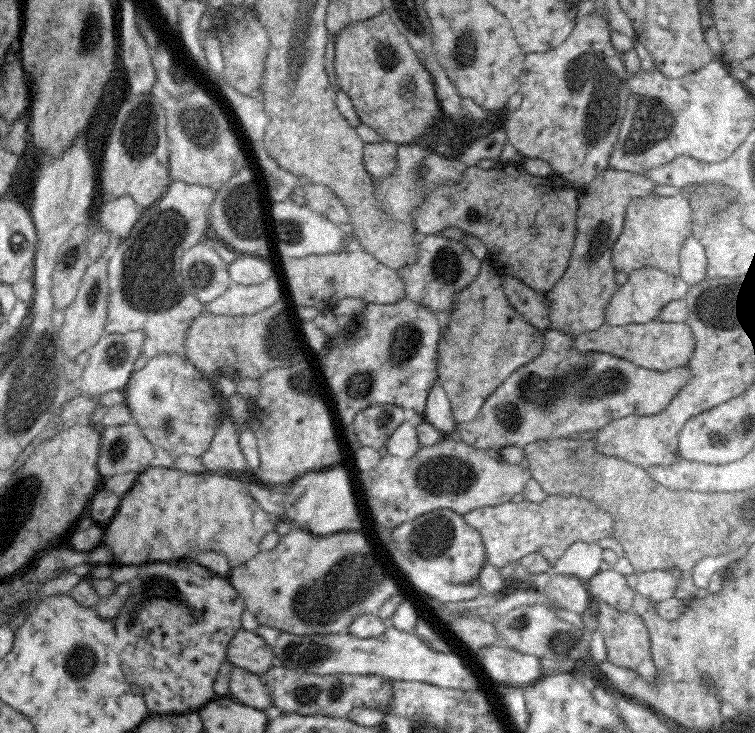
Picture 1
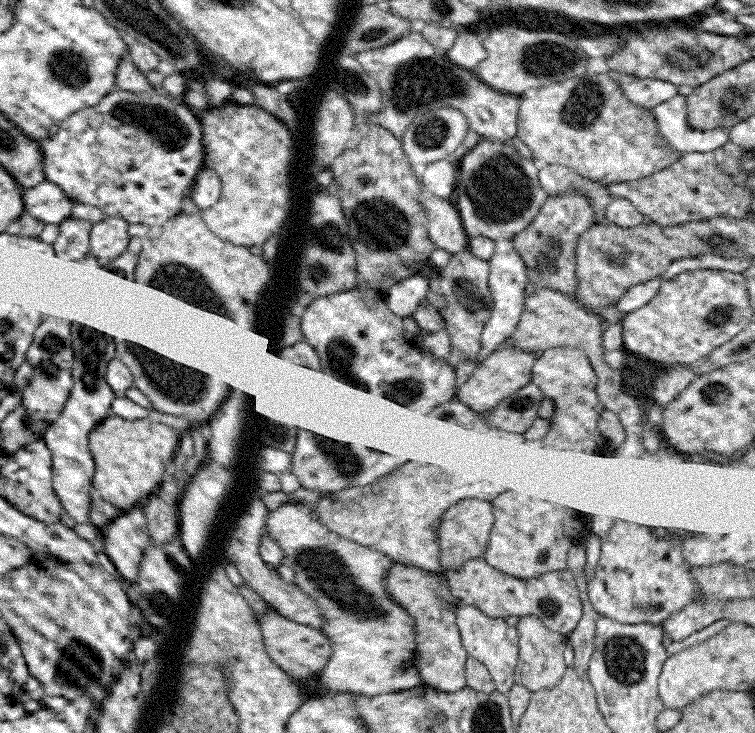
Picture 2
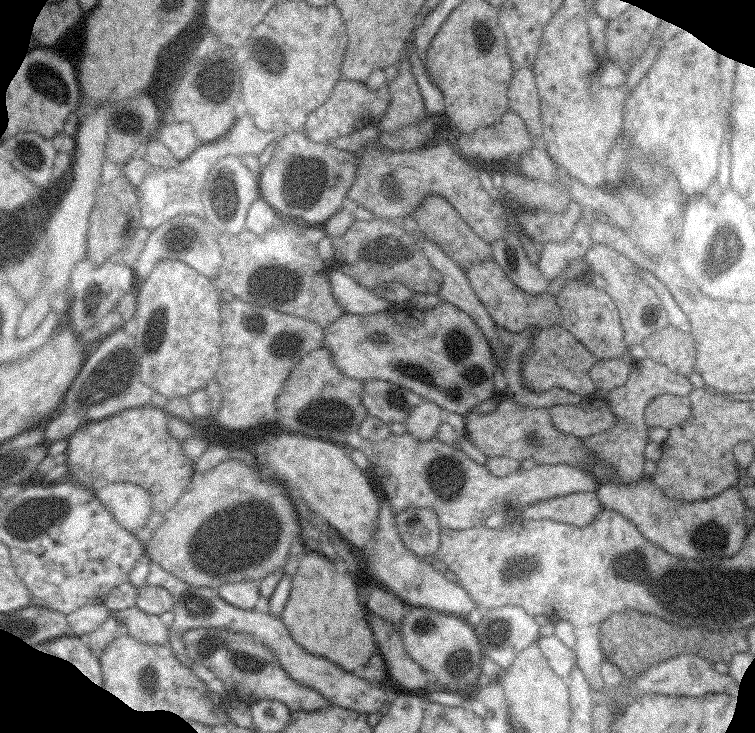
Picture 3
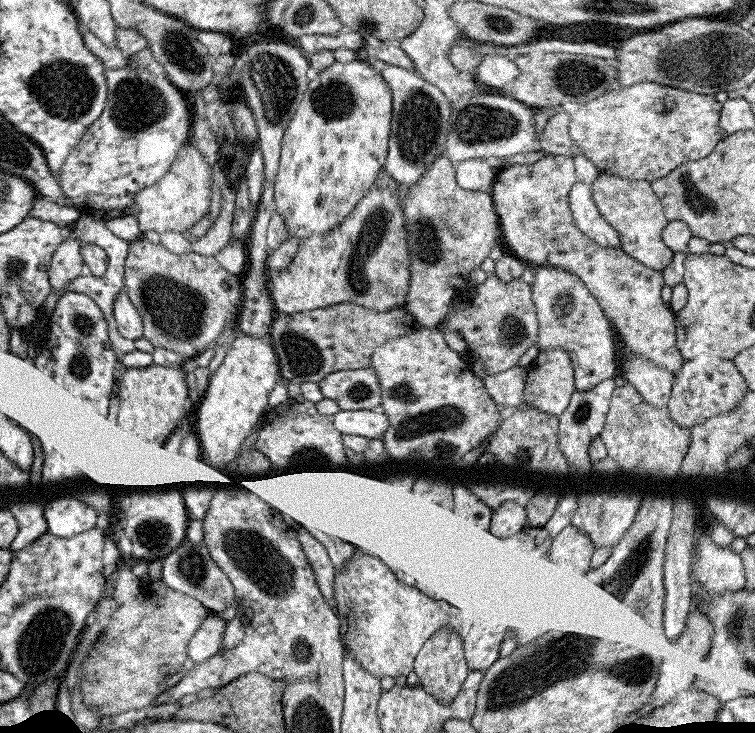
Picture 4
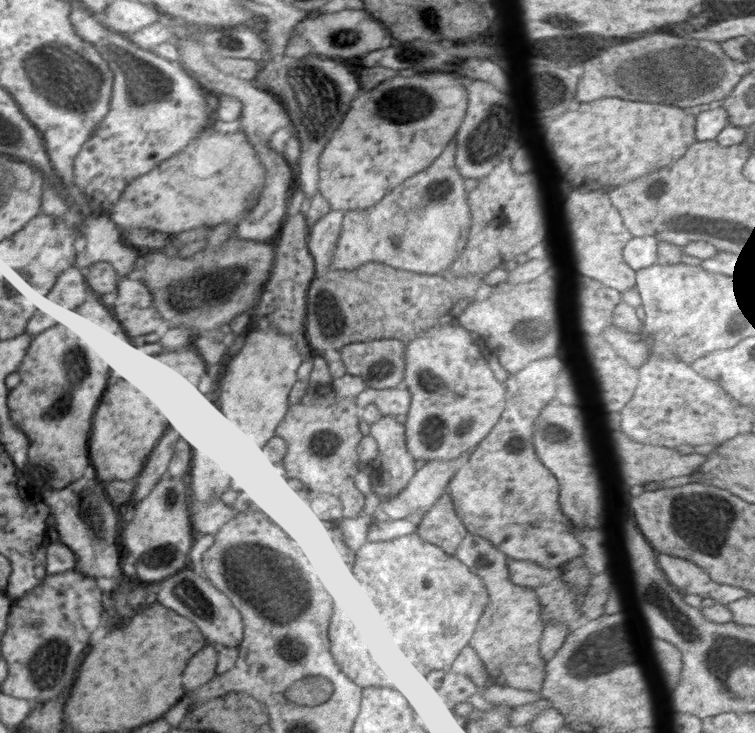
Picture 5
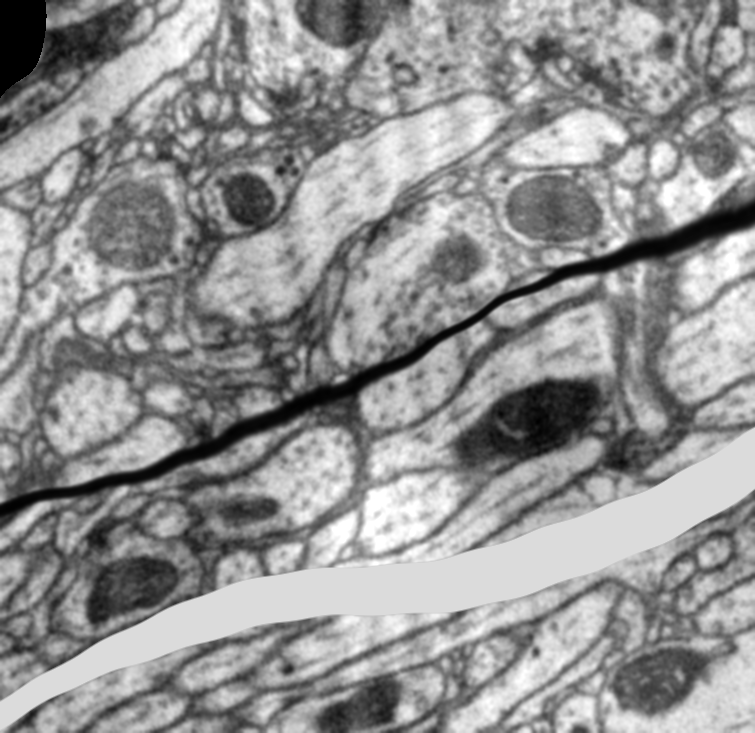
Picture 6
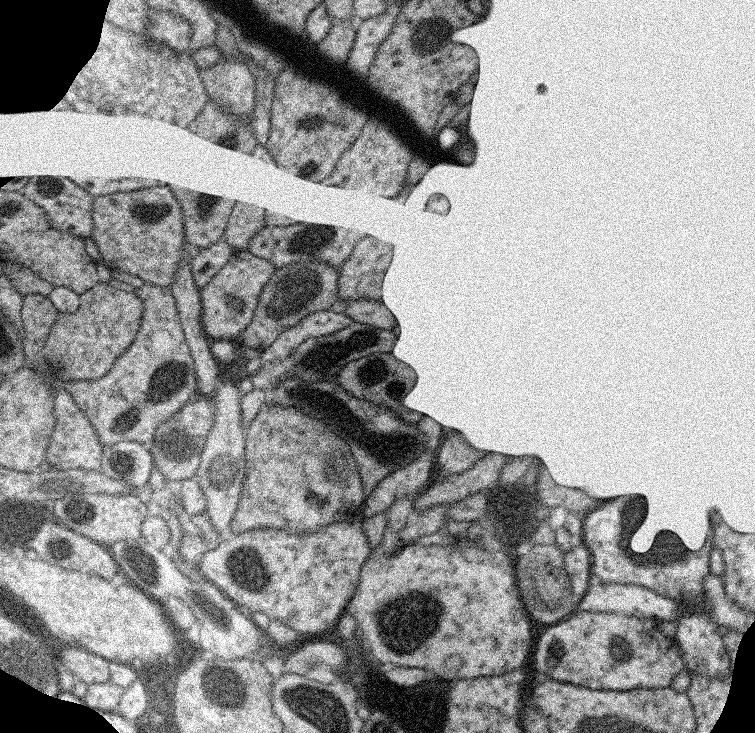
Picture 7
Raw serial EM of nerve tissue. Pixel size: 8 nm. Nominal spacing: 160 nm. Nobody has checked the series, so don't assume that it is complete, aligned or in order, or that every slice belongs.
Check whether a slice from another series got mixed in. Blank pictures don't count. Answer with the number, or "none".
6

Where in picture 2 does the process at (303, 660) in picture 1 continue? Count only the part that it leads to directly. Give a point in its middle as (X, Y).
(91, 397)

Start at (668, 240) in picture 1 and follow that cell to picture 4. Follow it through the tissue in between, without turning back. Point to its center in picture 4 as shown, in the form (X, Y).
(570, 557)

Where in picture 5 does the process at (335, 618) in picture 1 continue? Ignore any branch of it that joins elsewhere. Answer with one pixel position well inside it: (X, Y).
(203, 292)

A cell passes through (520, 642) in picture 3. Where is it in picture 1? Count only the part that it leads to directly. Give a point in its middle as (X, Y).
(568, 593)

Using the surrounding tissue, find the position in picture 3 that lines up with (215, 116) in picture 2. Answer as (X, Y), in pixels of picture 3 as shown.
(61, 474)

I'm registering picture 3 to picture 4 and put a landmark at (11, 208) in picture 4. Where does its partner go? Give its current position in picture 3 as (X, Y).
(78, 648)

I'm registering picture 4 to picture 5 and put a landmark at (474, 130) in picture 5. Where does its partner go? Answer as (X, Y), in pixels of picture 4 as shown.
(414, 132)

